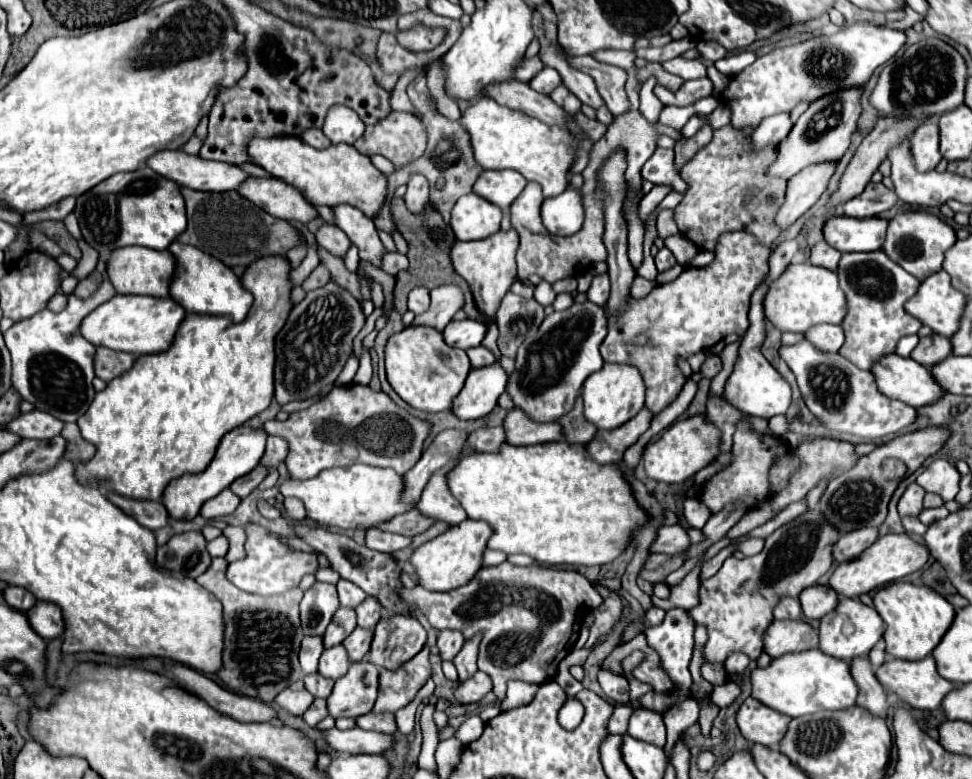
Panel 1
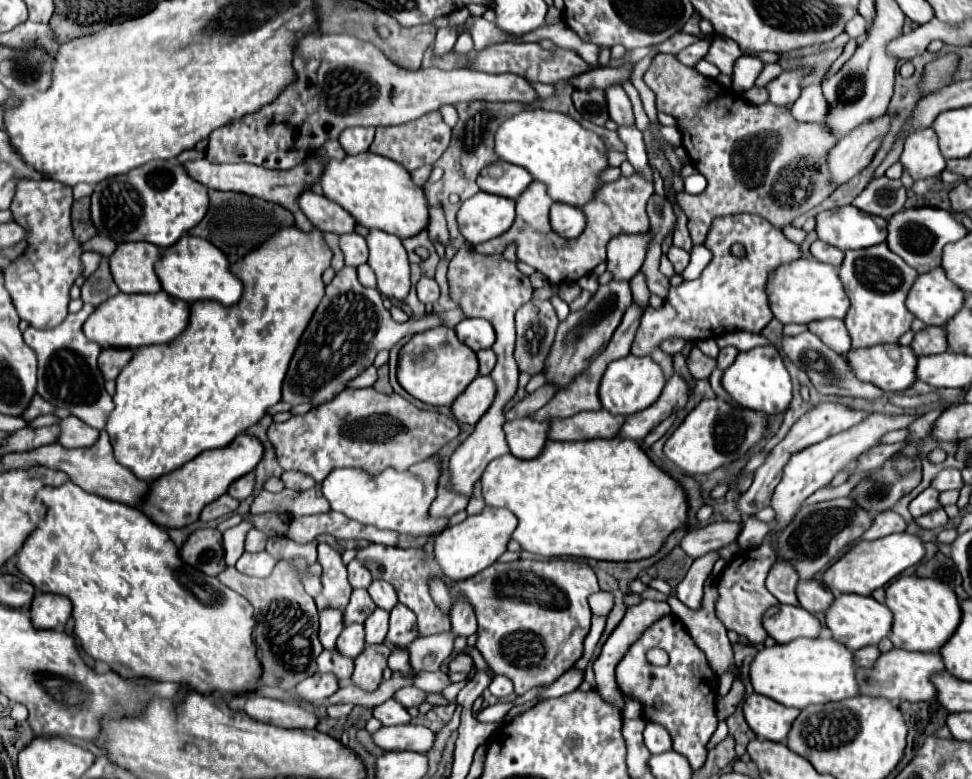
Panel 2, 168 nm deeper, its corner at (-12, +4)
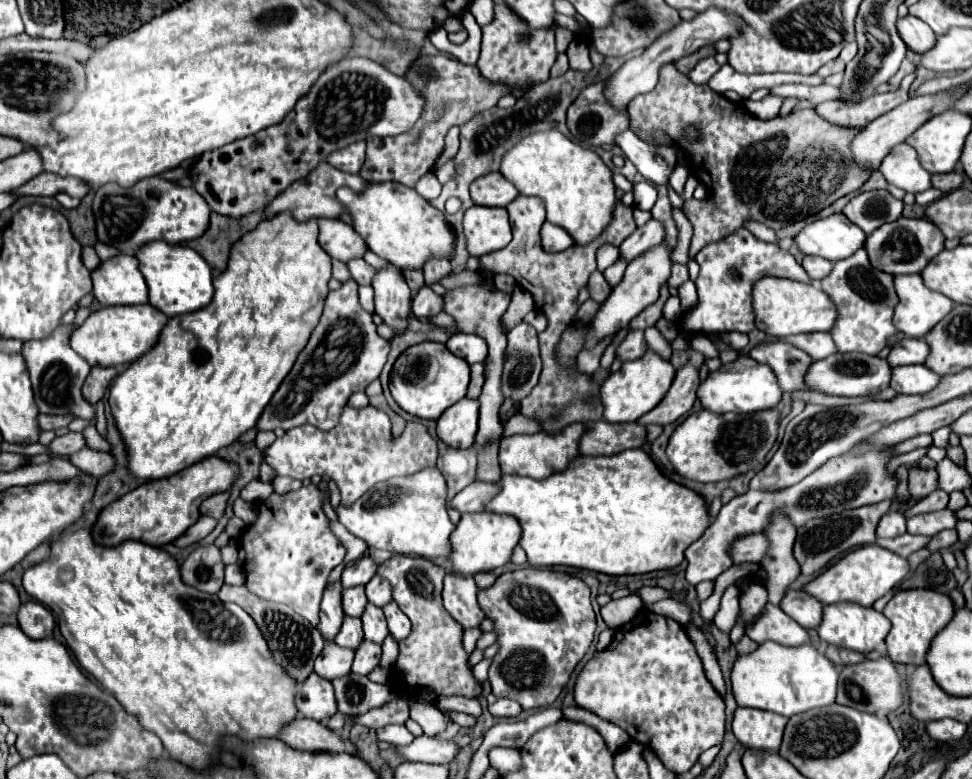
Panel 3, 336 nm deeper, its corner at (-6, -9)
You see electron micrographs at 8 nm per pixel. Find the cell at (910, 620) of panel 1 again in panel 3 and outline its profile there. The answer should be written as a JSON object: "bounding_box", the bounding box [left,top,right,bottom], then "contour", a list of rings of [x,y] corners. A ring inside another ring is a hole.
{"bounding_box":[882,589,954,665],"contour":[[[910,589],[910,591],[898,591],[884,607],[882,611],[890,623],[892,629],[886,637],[888,645],[888,657],[894,663],[910,663],[910,665],[924,665],[926,655],[930,651],[932,639],[950,623],[954,615],[954,607],[948,595],[934,593],[928,589]]]}

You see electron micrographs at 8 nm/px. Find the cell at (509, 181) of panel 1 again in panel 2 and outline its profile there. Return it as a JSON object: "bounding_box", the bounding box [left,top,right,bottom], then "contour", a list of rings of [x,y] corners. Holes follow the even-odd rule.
{"bounding_box":[478,160,532,198],"contour":[[[498,160],[482,170],[478,176],[478,186],[482,192],[490,192],[496,196],[506,196],[506,198],[518,198],[528,184],[532,182],[532,176],[516,164],[508,164],[504,160]]]}

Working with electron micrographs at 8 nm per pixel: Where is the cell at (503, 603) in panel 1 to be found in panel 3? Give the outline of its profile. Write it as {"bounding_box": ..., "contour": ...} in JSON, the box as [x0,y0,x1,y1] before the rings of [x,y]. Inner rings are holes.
{"bounding_box":[478,567,596,711],"contour":[[[528,567],[512,573],[502,573],[492,587],[478,589],[478,605],[484,611],[486,619],[494,623],[494,631],[498,633],[496,643],[500,645],[488,669],[492,693],[496,697],[518,701],[524,711],[552,705],[560,695],[562,687],[568,683],[574,667],[580,663],[590,643],[594,641],[596,615],[592,611],[588,585],[568,573]]]}

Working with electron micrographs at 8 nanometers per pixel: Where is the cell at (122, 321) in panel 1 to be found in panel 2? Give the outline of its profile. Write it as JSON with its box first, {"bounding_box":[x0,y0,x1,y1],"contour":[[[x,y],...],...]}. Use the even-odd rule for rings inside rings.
{"bounding_box":[84,294,188,348],"contour":[[[116,294],[102,302],[94,314],[84,322],[84,334],[92,342],[98,342],[100,348],[130,348],[150,344],[166,344],[174,340],[188,324],[188,304],[166,294]]]}

